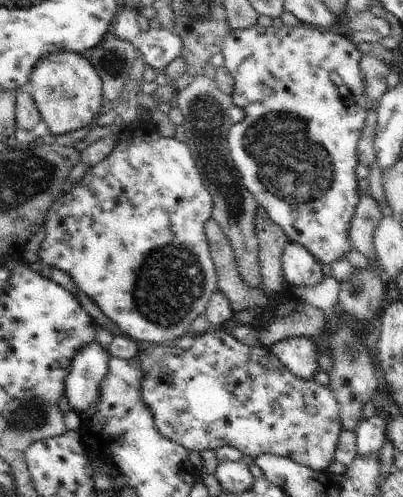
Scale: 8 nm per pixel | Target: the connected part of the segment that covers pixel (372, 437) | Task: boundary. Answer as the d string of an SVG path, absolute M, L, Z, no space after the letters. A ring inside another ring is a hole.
M385 413L363 419L355 429L357 453L368 455L378 452L385 442Z

